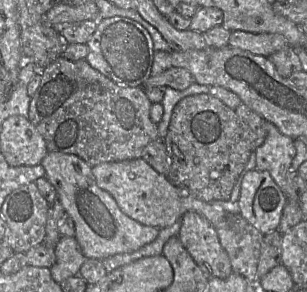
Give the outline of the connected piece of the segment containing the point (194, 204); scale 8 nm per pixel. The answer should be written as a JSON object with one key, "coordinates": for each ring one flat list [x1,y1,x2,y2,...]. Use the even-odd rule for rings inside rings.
{"coordinates":[[144,159,101,163,92,167,92,173,99,188,107,191,116,201,120,210,137,222,155,228,164,228,179,221,189,211,204,216,217,226,228,215,222,208,201,201,176,187,166,176,154,170]]}

